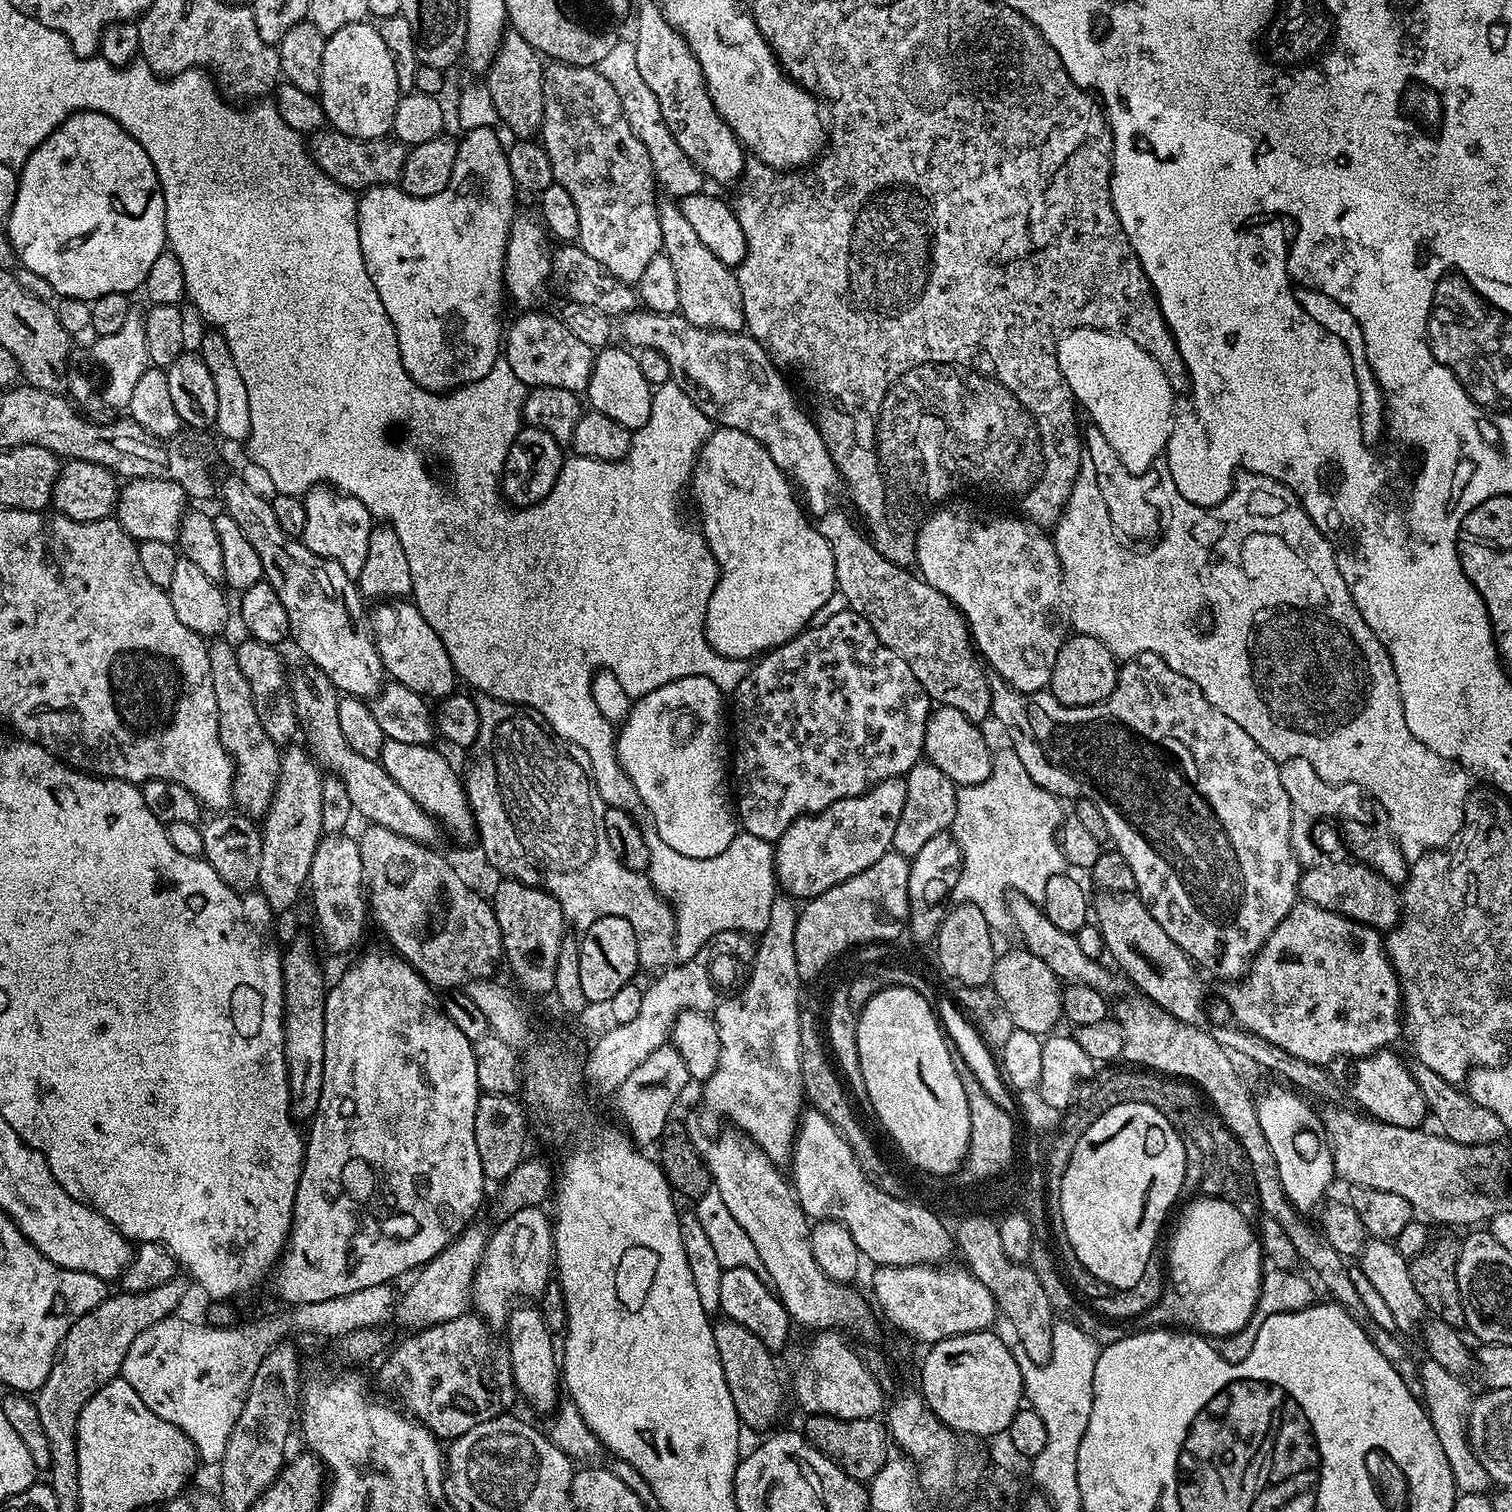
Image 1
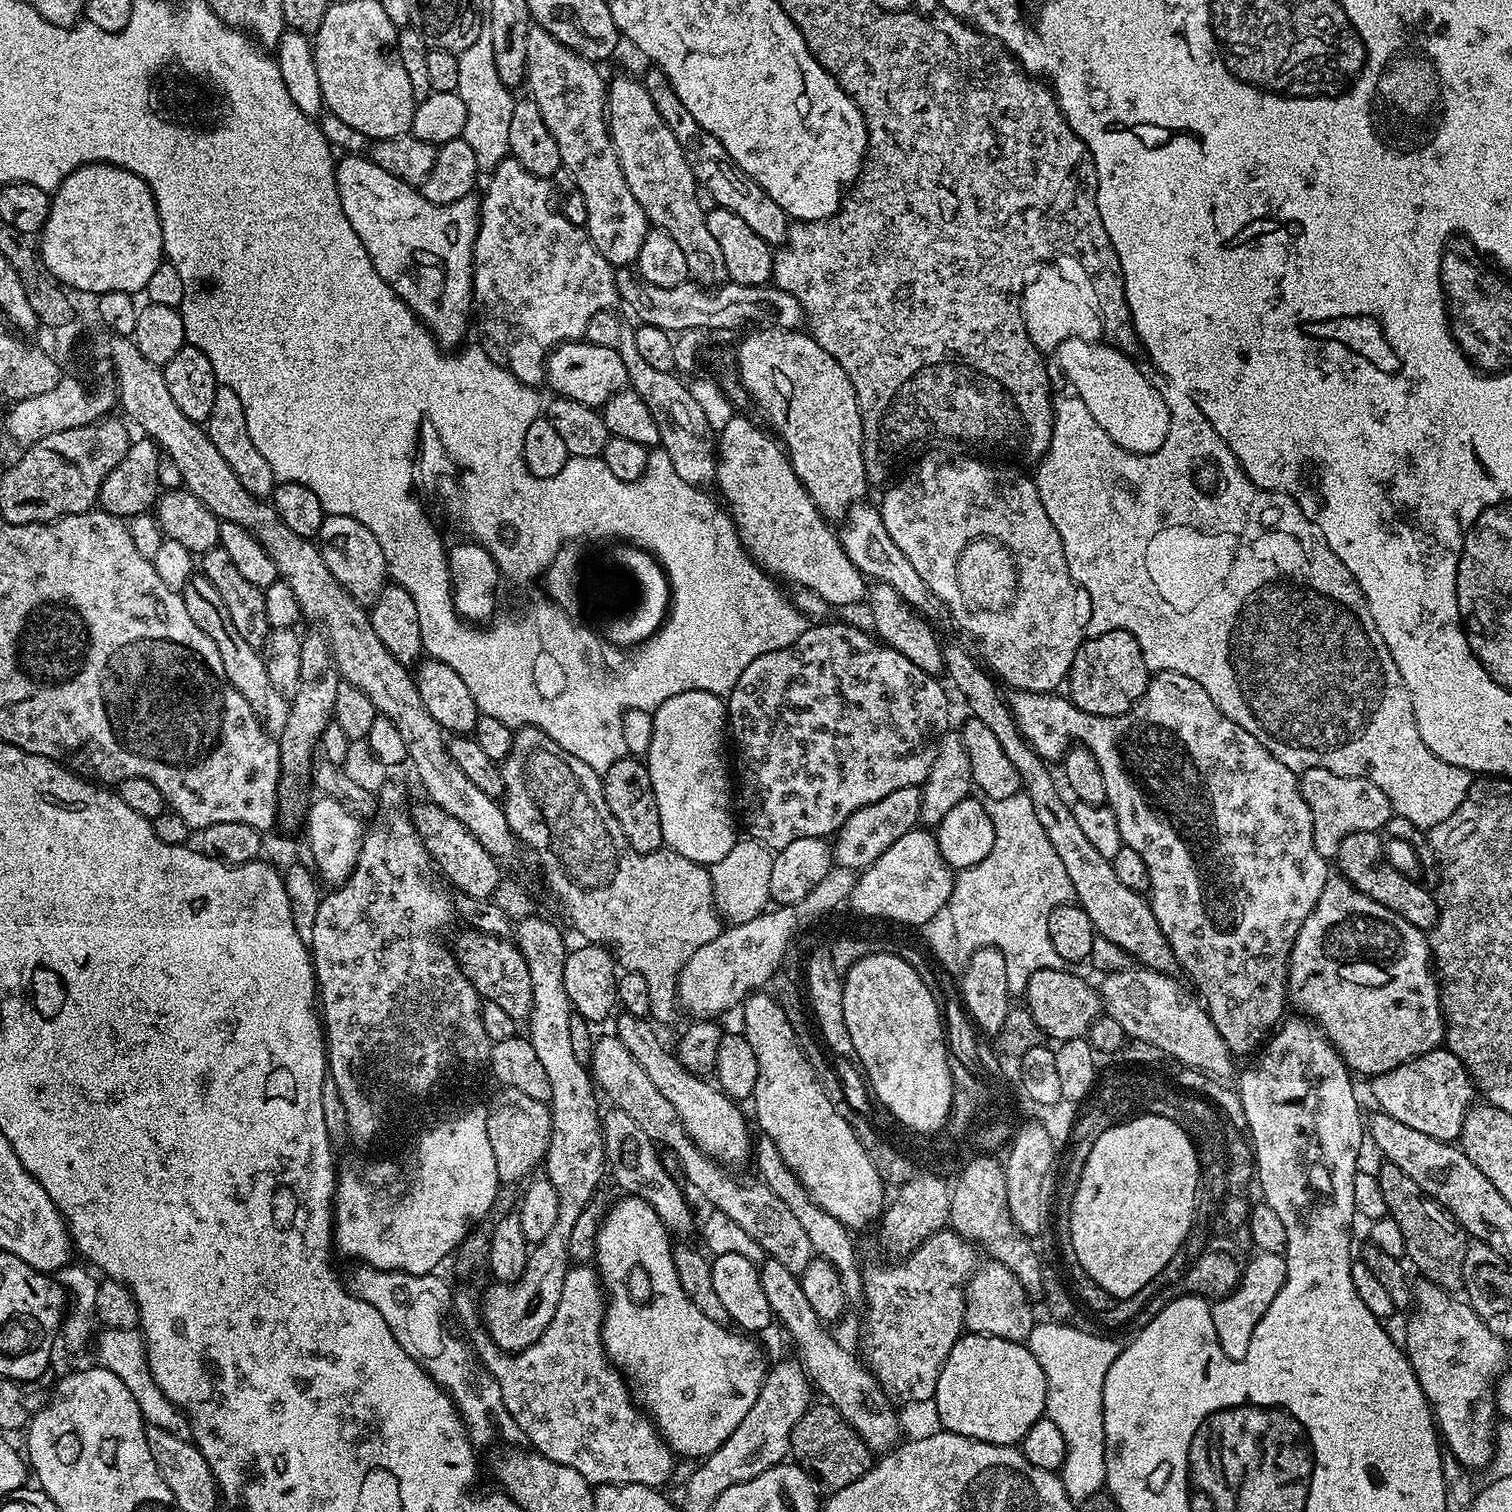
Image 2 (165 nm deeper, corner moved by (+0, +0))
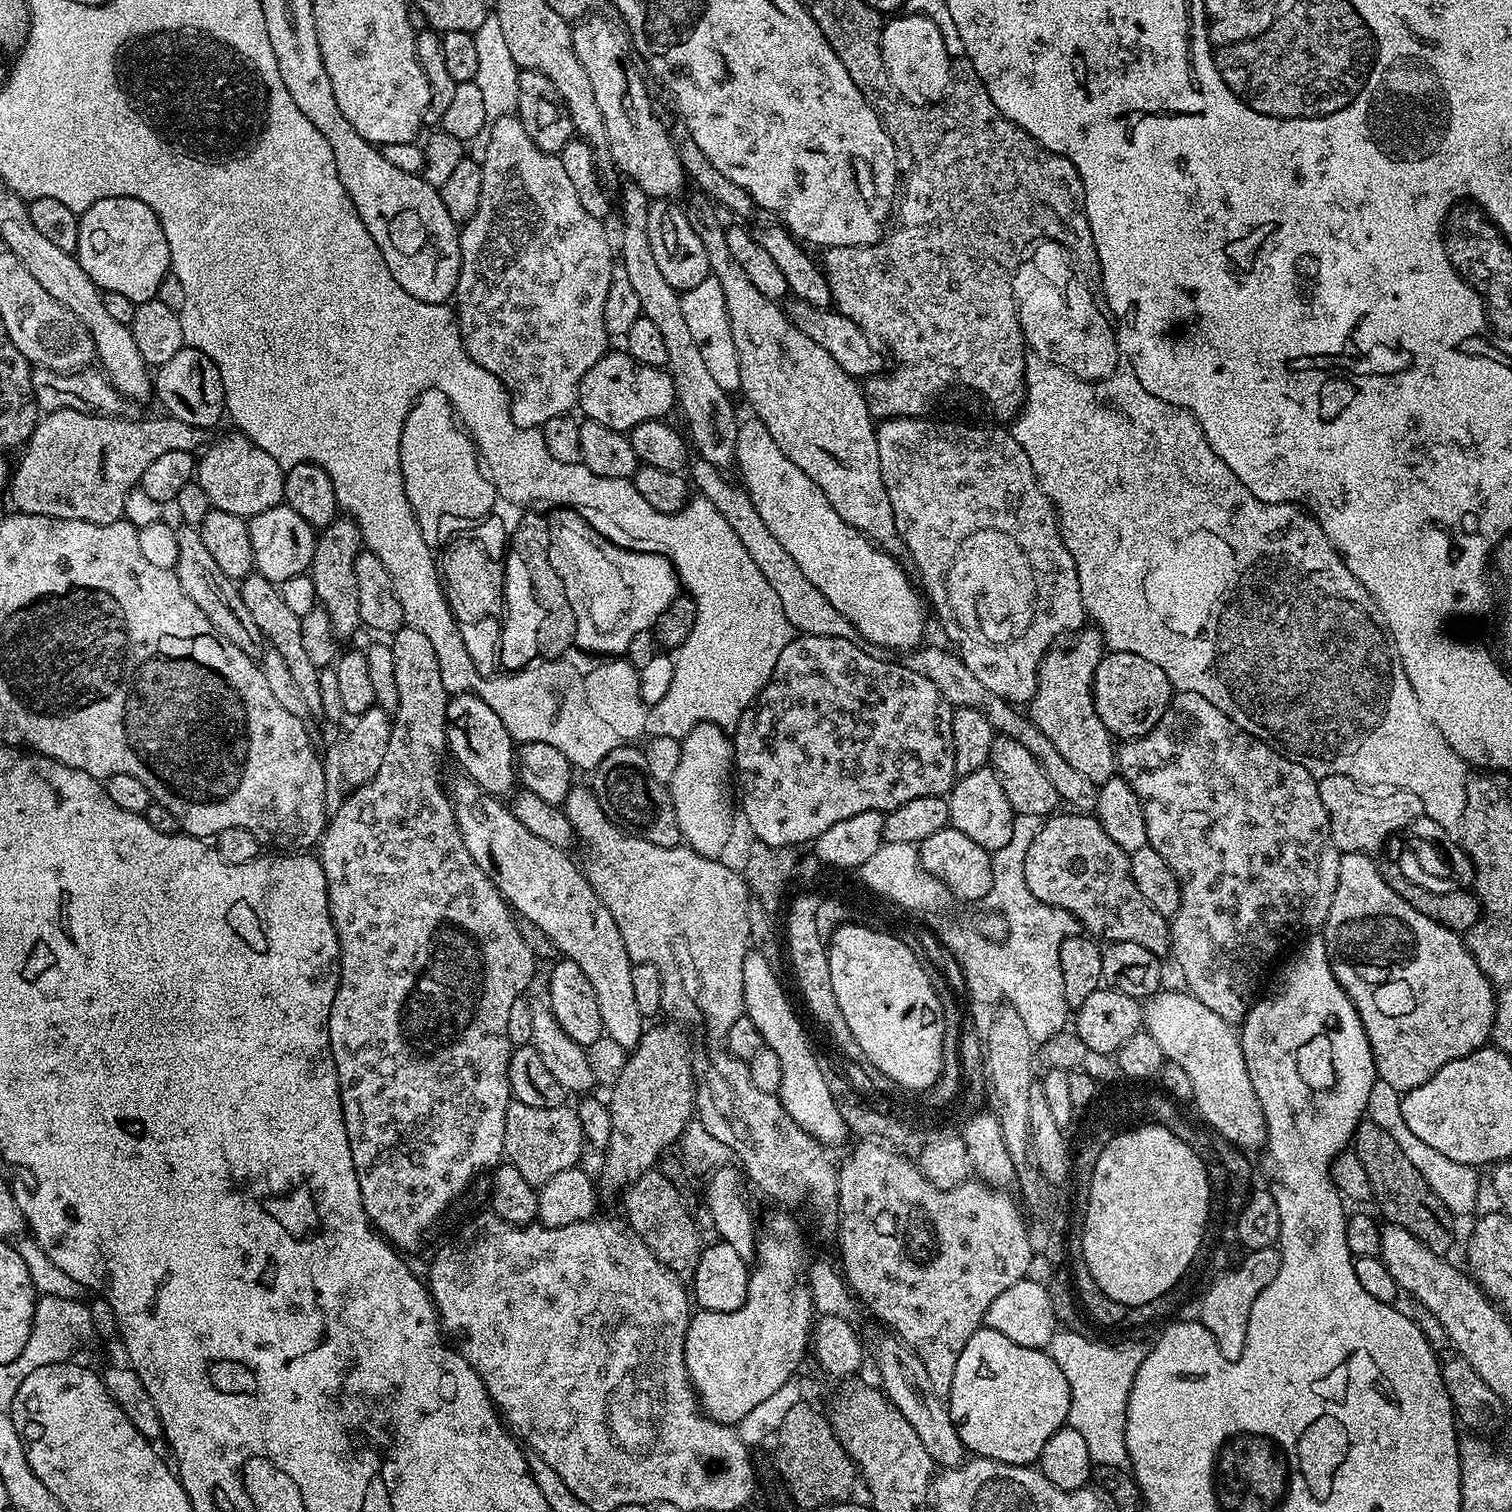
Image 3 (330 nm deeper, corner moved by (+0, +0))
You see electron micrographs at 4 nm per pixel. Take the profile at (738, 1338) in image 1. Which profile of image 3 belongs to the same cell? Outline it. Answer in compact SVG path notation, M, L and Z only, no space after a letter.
M653 1168L629 1185L624 1195L625 1221L671 1272L684 1278L691 1277L704 1245L700 1239L700 1226L690 1214L675 1184L659 1169Z

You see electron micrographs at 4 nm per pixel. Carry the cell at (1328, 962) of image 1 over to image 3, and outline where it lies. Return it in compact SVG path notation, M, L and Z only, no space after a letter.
M1345 852L1341 855L1338 862L1338 886L1334 890L1334 902L1330 902L1330 914L1324 923L1322 935L1326 950L1329 952L1328 961L1334 970L1334 978L1338 978L1338 986L1346 990L1350 1002L1354 1002L1358 1010L1358 1018L1362 1018L1362 1026L1366 1030L1366 1038L1374 1054L1377 1077L1382 1082L1390 1082L1394 1090L1403 1094L1414 1090L1414 1086L1422 1086L1422 1082L1434 1078L1434 1074L1442 1070L1446 1062L1466 1058L1466 1054L1477 1052L1479 1048L1489 1043L1492 1027L1496 1021L1496 991L1493 990L1492 983L1486 978L1486 974L1482 974L1478 962L1474 962L1461 933L1434 922L1434 918L1426 918L1426 914L1418 914L1418 910L1414 910L1414 906L1410 906L1406 898L1402 898L1388 885L1386 878L1380 872L1379 863L1372 859L1373 857L1367 852Z

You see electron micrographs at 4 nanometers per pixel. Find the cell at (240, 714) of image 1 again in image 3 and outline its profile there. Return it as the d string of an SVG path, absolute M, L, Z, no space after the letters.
M180 526L176 528L178 538L178 562L175 566L175 574L186 598L210 618L210 626L218 635L225 640L234 642L238 650L242 650L248 656L259 657L265 643L264 635L258 630L258 625L254 623L254 617L250 610L246 610L246 602L242 602L242 594L237 581L231 580L226 574L222 574L222 566L214 562L214 554L210 554L206 542L202 542L199 531L192 526Z

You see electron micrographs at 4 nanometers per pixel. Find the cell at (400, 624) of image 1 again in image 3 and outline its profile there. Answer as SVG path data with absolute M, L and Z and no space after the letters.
M471 691L453 695L446 706L447 751L464 767L463 775L475 782L483 792L497 798L504 798L513 791L512 783L517 783L516 748L512 735L502 726L502 718L481 696Z

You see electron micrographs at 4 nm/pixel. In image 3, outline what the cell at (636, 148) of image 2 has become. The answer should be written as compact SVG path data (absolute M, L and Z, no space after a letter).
M589 14L572 24L572 49L574 54L578 54L578 62L582 62L590 78L598 110L602 110L608 153L612 155L613 165L617 169L620 167L628 175L627 179L639 186L649 198L676 198L672 196L685 191L684 167L682 162L678 162L678 154L674 154L668 133L669 125L660 121L644 80L639 70L632 65L629 45L621 29L617 28L595 14Z

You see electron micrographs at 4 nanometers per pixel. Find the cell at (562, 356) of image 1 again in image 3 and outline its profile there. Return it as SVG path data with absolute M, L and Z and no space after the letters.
M624 350L605 352L598 362L594 362L594 366L590 366L590 370L586 370L580 383L579 411L584 411L583 415L589 420L602 422L602 426L610 426L610 430L625 434L638 426L638 422L667 417L667 412L676 407L676 391L667 371L639 364Z

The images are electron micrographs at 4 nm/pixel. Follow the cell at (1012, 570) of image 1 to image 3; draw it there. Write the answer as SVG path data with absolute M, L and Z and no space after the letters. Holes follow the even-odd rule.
M898 416L879 421L876 441L878 458L882 466L882 482L890 494L890 506L894 506L894 522L898 525L898 534L902 542L906 542L914 558L915 571L920 572L919 583L922 585L923 595L927 597L930 604L932 599L932 604L936 607L936 616L940 619L945 634L948 635L947 643L951 645L960 660L966 662L966 666L970 666L970 671L978 677L978 682L982 682L982 686L986 686L986 690L994 690L994 694L998 694L1003 700L1008 700L1017 706L1024 706L1036 692L1038 670L1045 654L1059 641L1056 640L1059 636L1064 636L1067 632L1079 633L1085 627L1086 613L1078 586L1078 570L1074 566L1074 558L1070 550L1066 550L1064 540L1060 536L1058 517L1056 509L1052 507L1052 501L1040 488L1036 475L1032 473L1030 458L1026 458L1026 450L1018 446L1011 431L1004 426L992 427L996 428L967 428L964 424L939 424L936 418ZM988 532L1001 532L1020 547L1020 553L1016 556L1016 565L1013 568L988 568Z

